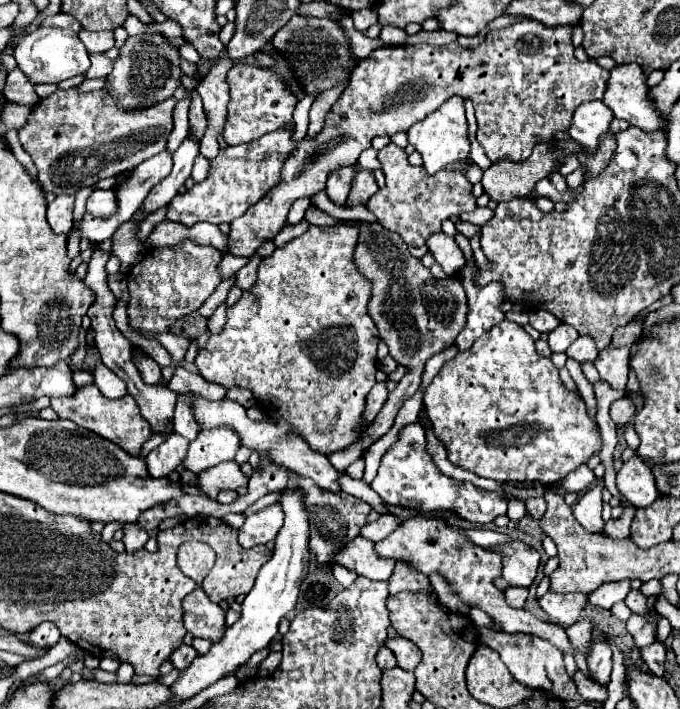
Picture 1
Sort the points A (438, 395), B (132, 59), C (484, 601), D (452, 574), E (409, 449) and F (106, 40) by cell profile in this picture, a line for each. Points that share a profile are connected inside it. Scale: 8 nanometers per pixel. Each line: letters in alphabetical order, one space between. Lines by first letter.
A
B
C D
E
F

